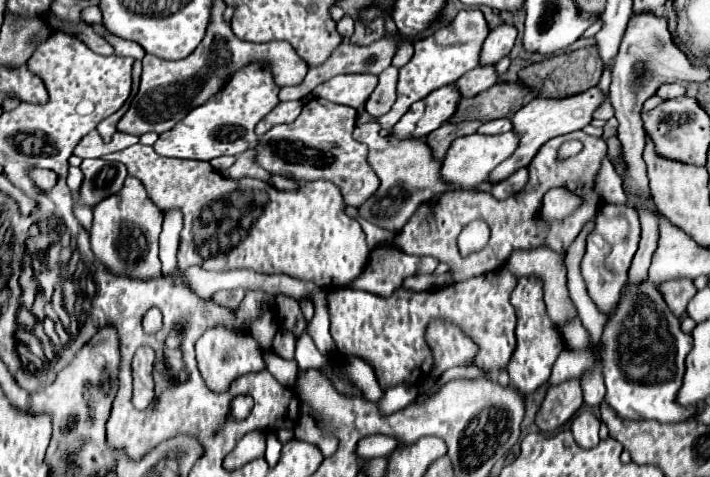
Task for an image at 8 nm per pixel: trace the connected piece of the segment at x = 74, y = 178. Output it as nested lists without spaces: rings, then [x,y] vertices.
[[[69,167],[67,185],[69,185],[69,189],[71,189],[73,193],[77,193],[77,189],[79,189],[79,185],[81,185],[81,181],[83,181],[83,173],[81,173],[81,169],[79,169],[79,167]]]

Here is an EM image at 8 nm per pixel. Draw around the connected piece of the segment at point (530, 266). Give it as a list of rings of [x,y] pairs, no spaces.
[[[541,245],[537,249],[515,249],[511,257],[503,265],[509,269],[517,279],[521,277],[537,277],[543,281],[543,299],[547,305],[547,315],[553,323],[565,323],[573,317],[575,307],[571,303],[567,289],[567,269],[564,262],[564,256],[556,255],[547,245]]]

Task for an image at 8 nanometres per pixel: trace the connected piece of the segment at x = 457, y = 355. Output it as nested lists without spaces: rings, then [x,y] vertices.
[[[441,319],[429,325],[427,341],[433,349],[433,357],[435,357],[433,373],[437,377],[449,367],[471,363],[473,355],[477,353],[477,345],[473,341],[469,341],[455,325]]]

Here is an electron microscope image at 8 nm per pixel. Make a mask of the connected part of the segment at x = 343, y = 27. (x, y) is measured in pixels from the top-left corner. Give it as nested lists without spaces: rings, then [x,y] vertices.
[[[345,15],[341,21],[337,21],[337,31],[339,31],[345,39],[349,39],[349,37],[353,35],[353,27],[355,27],[355,21],[353,21],[351,15]]]

